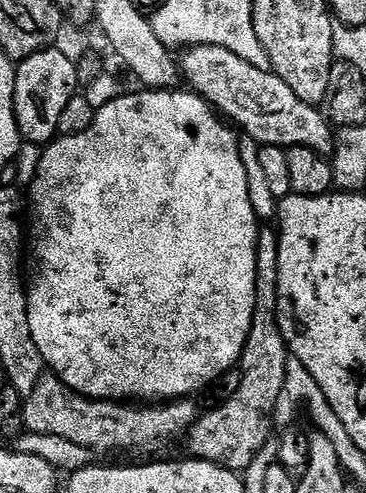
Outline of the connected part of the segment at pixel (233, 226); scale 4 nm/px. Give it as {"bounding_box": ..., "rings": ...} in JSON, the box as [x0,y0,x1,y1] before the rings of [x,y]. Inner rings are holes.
{"bounding_box":[27,88,259,403],"rings":[[[188,88],[145,89],[140,92],[126,92],[116,97],[111,103],[107,103],[102,109],[98,109],[93,128],[83,131],[79,137],[58,136],[44,146],[33,184],[27,189],[27,193],[33,196],[33,209],[37,212],[37,258],[33,261],[33,278],[28,278],[27,281],[29,299],[27,319],[31,323],[31,339],[35,339],[35,347],[39,347],[45,364],[52,373],[69,389],[74,389],[81,396],[88,397],[90,401],[136,399],[141,403],[168,403],[174,399],[189,399],[200,394],[201,389],[207,387],[207,383],[219,379],[219,375],[223,375],[240,362],[241,353],[247,343],[247,335],[251,331],[251,319],[255,315],[256,243],[259,222],[255,215],[255,207],[251,207],[251,191],[247,191],[247,171],[243,168],[243,159],[239,155],[238,134],[232,133],[234,130],[222,120],[217,109],[213,108],[200,94]]]}

